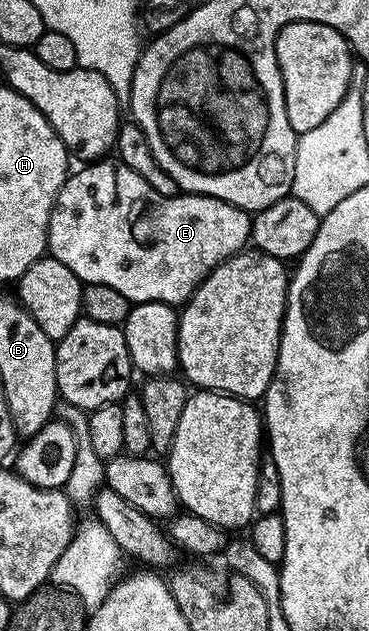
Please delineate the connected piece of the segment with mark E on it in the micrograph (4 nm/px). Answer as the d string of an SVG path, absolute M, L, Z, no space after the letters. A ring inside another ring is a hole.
M100 159L79 168L83 169L74 170L55 197L47 247L50 256L65 263L86 284L114 287L133 303L156 301L179 307L220 263L248 248L253 217L245 209L198 193L166 197L118 159Z

